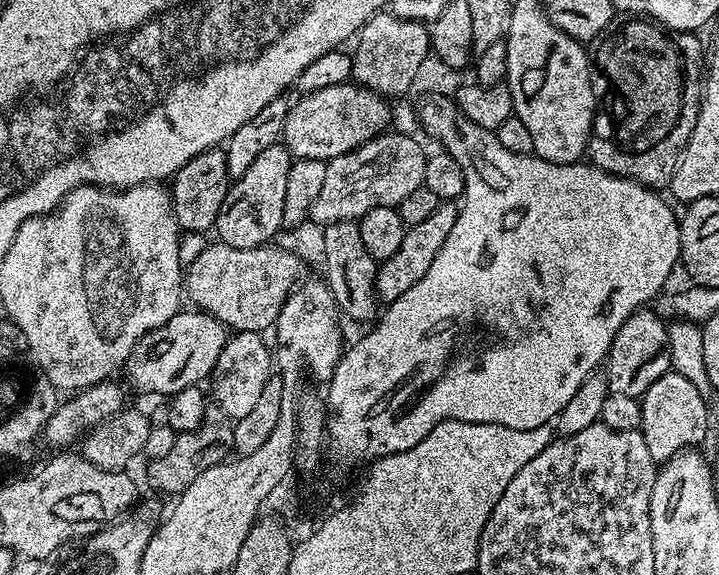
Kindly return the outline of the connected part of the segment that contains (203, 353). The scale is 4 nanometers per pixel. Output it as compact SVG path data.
M181 310L170 322L158 326L150 334L146 334L132 348L127 360L122 365L122 372L128 375L128 380L140 392L153 392L156 396L167 398L178 390L186 390L186 386L194 386L207 381L218 362L218 354L222 354L224 343L228 341L229 333L220 321L199 310Z

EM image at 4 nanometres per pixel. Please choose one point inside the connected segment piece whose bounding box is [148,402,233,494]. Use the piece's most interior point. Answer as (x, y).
(192, 452)

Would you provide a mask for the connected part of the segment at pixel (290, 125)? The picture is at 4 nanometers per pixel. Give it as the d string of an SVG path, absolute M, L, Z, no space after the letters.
M352 82L326 86L326 90L314 90L299 99L289 112L283 113L282 129L282 143L297 160L327 162L338 158L381 135L389 127L388 119L392 116L385 97Z

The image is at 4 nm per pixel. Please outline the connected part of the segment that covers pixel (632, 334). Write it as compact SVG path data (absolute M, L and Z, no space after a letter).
M652 310L635 312L622 322L602 365L609 392L639 398L658 382L658 378L662 378L662 374L670 371L674 348L668 345L668 328L664 324L667 323Z

